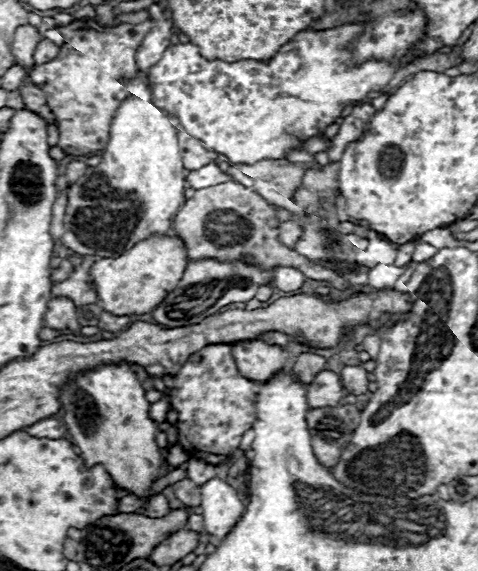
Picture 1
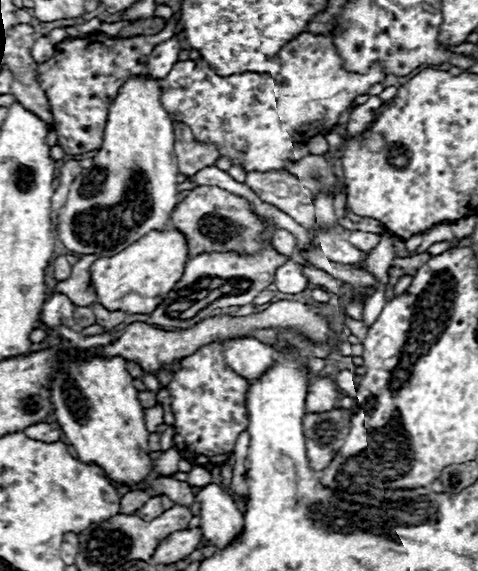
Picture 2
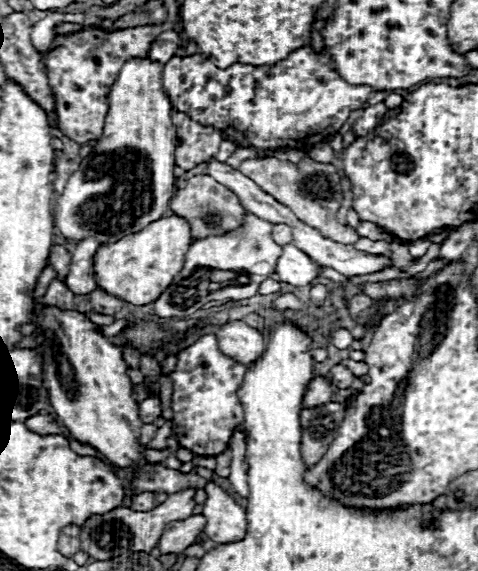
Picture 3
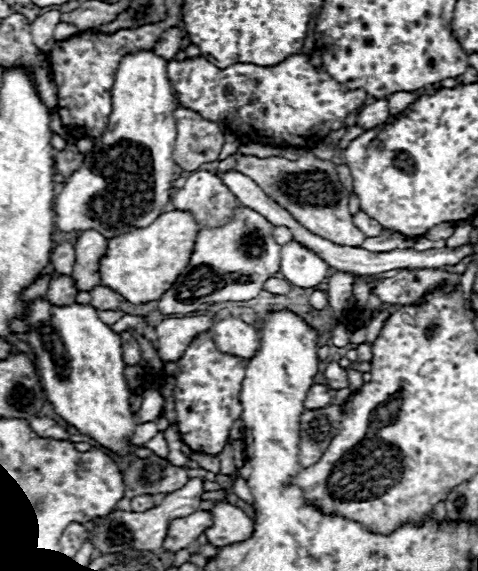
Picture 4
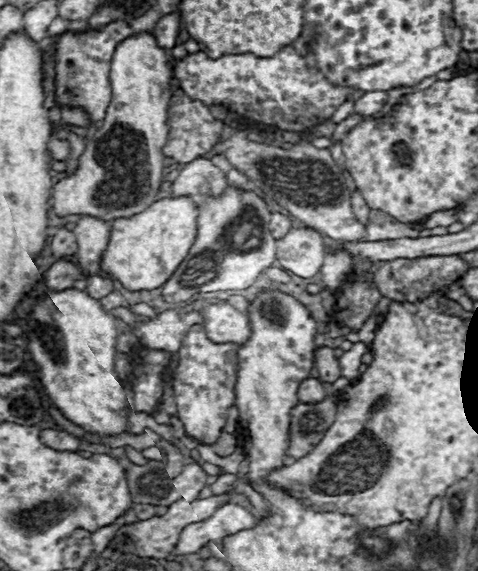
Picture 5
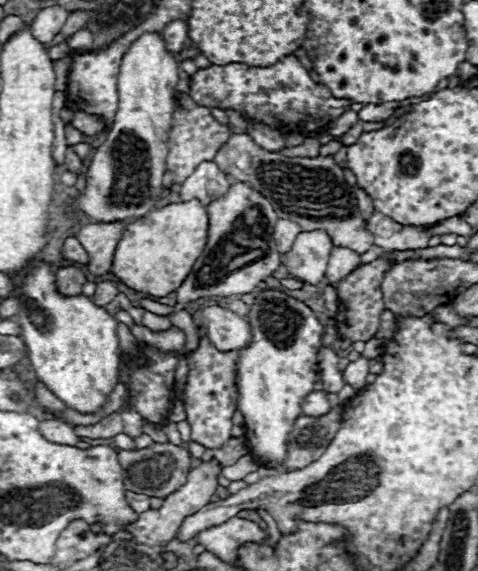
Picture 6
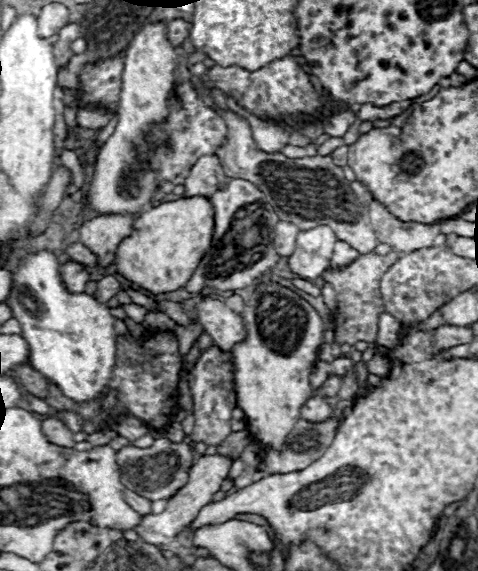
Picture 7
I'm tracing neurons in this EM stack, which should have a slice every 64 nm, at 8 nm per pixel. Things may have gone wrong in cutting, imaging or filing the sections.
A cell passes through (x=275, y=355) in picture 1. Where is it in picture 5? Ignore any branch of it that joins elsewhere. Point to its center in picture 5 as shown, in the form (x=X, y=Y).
(x=224, y=325)

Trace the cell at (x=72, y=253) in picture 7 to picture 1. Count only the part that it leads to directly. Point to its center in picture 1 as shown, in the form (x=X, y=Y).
(x=62, y=273)

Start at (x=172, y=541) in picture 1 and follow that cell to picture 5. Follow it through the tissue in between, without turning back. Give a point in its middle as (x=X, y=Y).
(x=193, y=538)

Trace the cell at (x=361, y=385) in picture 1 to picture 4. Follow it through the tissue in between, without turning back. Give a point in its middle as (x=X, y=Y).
(x=337, y=378)

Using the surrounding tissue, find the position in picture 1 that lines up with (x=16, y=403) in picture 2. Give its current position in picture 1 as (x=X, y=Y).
(x=21, y=401)

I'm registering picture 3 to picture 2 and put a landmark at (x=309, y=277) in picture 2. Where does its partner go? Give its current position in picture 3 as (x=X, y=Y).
(x=307, y=269)

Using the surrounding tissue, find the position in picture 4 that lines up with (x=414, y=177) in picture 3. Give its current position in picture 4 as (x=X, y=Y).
(x=414, y=177)

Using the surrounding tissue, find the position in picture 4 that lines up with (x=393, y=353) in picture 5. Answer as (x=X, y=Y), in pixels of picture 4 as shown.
(x=398, y=362)

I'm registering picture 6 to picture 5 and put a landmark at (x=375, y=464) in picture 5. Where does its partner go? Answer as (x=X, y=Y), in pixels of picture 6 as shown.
(x=380, y=473)

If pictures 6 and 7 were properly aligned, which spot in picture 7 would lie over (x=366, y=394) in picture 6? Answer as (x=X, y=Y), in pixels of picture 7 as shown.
(x=366, y=394)

